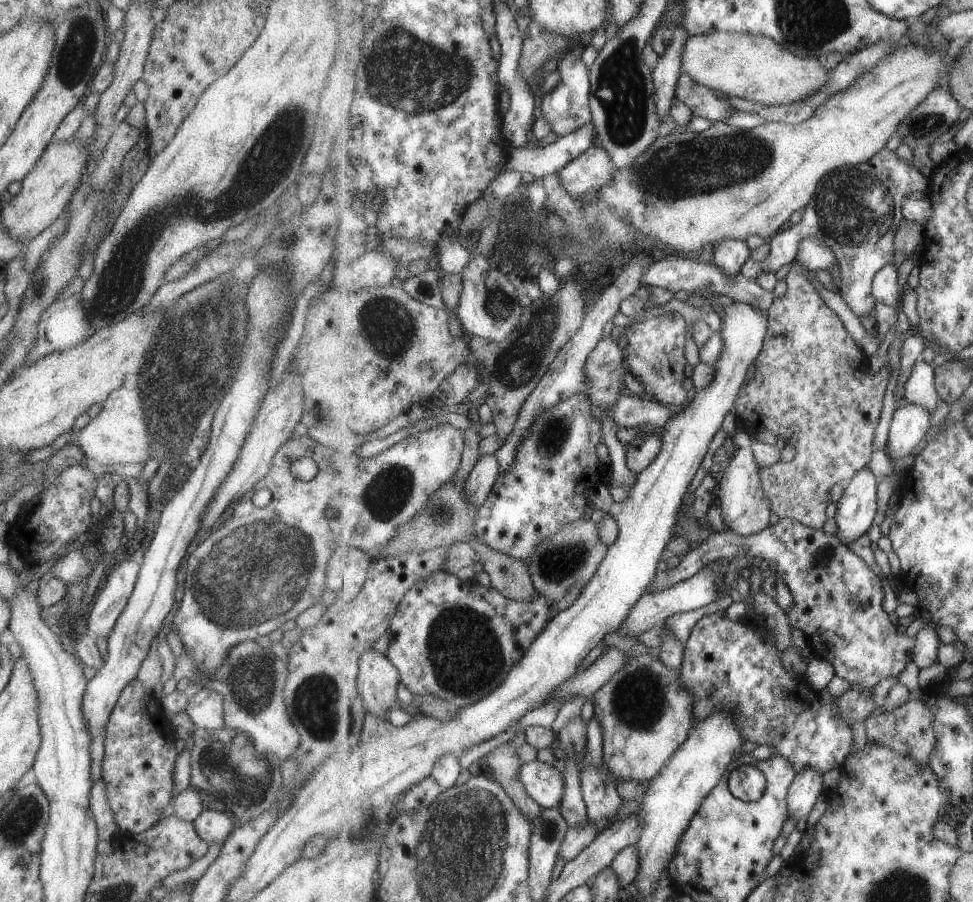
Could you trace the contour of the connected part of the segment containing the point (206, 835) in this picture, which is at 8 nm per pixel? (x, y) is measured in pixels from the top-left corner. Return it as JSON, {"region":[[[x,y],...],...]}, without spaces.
{"region":[[[202,810],[192,823],[197,836],[208,845],[220,845],[234,829],[227,814],[215,810]]]}

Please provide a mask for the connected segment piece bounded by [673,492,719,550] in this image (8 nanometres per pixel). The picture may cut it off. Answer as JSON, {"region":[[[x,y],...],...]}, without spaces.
{"region":[[[687,492],[687,495],[683,498],[683,507],[679,510],[679,515],[677,516],[677,524],[673,528],[673,532],[677,534],[677,537],[685,538],[689,542],[689,550],[699,548],[699,544],[709,540],[715,534],[715,531],[719,529],[711,528],[709,514],[705,514],[699,520],[699,516],[695,516],[693,508],[695,508],[694,493],[689,494]]]}

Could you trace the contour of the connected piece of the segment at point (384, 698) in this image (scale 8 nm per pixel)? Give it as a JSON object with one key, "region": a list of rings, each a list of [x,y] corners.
{"region":[[[373,648],[363,653],[361,657],[360,671],[358,676],[358,690],[363,698],[366,708],[377,718],[385,718],[393,709],[397,709],[398,700],[397,690],[402,683],[399,668],[387,658],[386,654],[380,654]]]}

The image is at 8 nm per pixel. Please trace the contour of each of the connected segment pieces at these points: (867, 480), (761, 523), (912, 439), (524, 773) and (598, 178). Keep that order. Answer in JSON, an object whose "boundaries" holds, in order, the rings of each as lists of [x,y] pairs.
{"boundaries":[[[[867,465],[848,482],[835,514],[841,544],[856,548],[860,538],[873,526],[875,514],[879,510],[877,477]]],[[[738,428],[732,435],[735,446],[733,460],[726,471],[719,476],[718,502],[721,506],[723,516],[723,527],[731,529],[738,535],[751,536],[760,533],[769,526],[769,516],[771,516],[771,502],[763,488],[761,476],[759,476],[759,466],[757,458],[753,454],[754,436],[743,428]]],[[[905,404],[898,408],[892,418],[886,446],[891,454],[888,457],[894,462],[910,456],[913,448],[925,438],[932,428],[931,412],[919,404]]],[[[532,760],[519,768],[525,790],[546,809],[557,809],[563,802],[565,776],[559,763]]],[[[596,142],[558,172],[558,182],[569,195],[579,198],[585,192],[607,188],[615,180],[616,170],[611,154]]]]}

